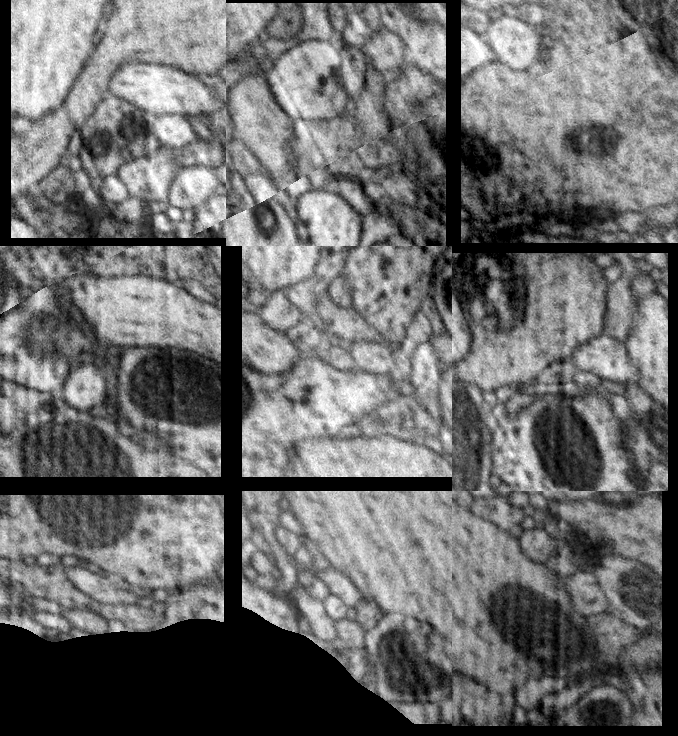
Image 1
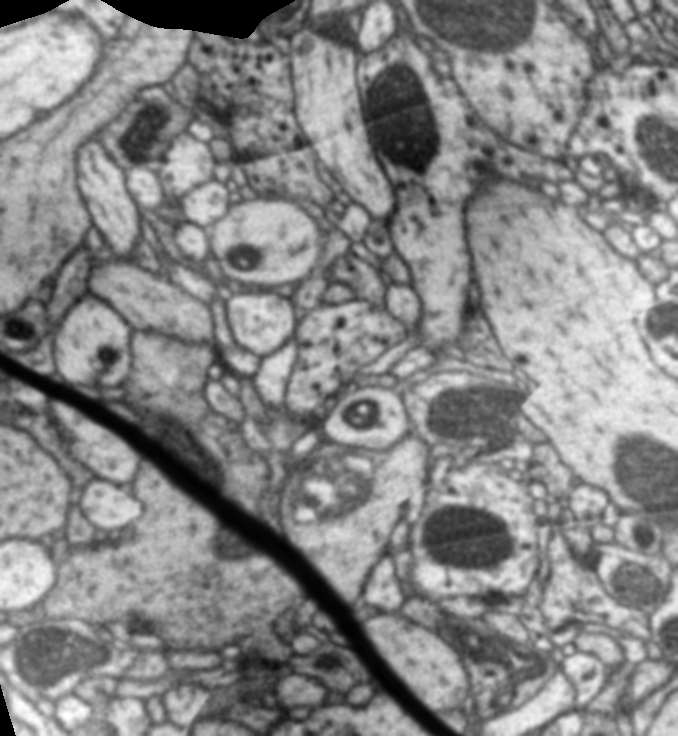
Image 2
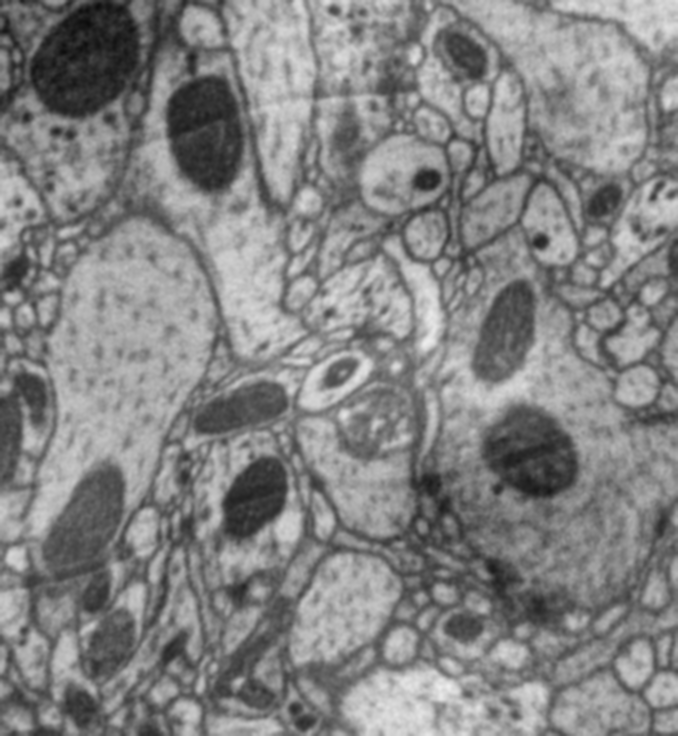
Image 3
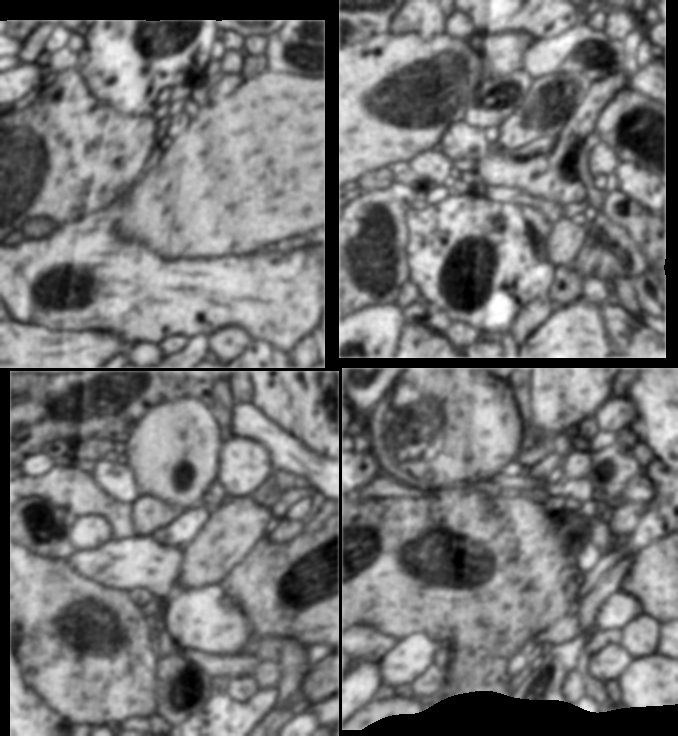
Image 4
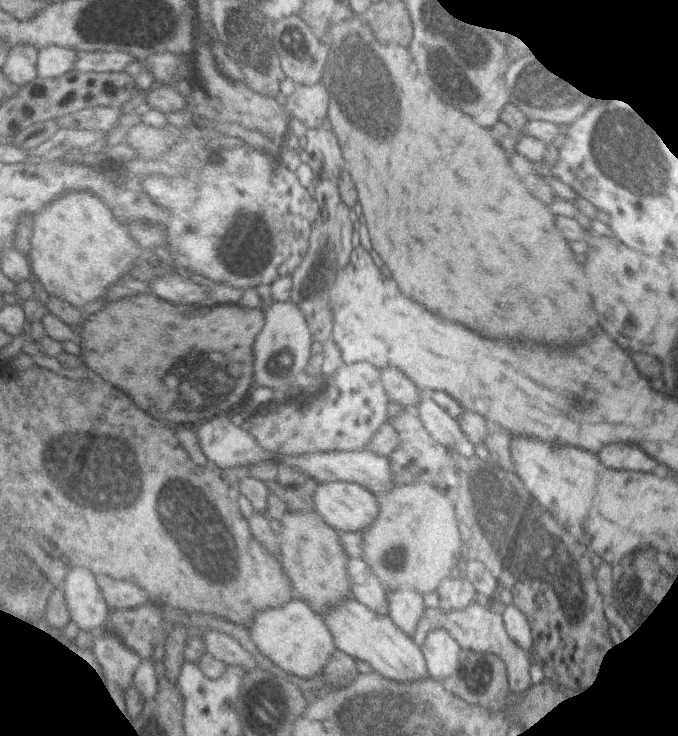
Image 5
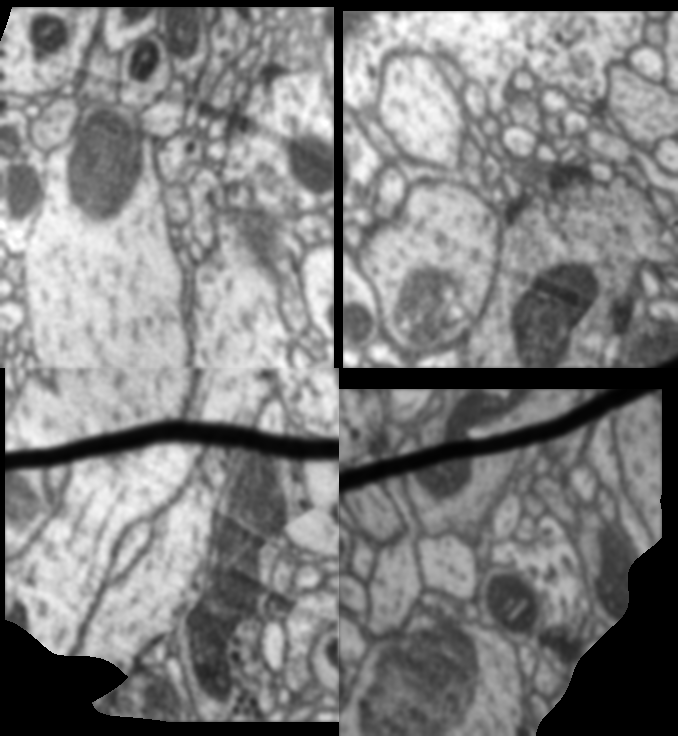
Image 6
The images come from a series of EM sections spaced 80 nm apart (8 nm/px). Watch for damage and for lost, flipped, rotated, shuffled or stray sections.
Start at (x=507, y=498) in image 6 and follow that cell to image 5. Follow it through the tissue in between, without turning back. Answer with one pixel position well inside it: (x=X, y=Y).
(x=226, y=650)

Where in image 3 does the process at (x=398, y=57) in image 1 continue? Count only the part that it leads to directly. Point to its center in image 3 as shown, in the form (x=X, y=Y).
(x=604, y=317)

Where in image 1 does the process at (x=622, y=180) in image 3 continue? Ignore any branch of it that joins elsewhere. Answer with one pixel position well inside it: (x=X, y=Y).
(x=288, y=21)

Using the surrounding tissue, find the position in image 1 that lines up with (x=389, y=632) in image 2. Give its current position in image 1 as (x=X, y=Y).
(x=639, y=358)

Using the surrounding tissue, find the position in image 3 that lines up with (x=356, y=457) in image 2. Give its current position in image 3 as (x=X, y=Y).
(x=348, y=404)

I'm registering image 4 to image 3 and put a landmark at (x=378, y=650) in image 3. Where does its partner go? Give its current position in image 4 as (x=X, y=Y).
(x=624, y=391)

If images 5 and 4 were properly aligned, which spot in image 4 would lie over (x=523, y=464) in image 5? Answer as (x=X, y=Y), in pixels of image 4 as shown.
(x=80, y=361)

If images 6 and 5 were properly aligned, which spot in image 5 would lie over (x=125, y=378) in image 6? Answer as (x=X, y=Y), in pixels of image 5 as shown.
(x=497, y=285)

